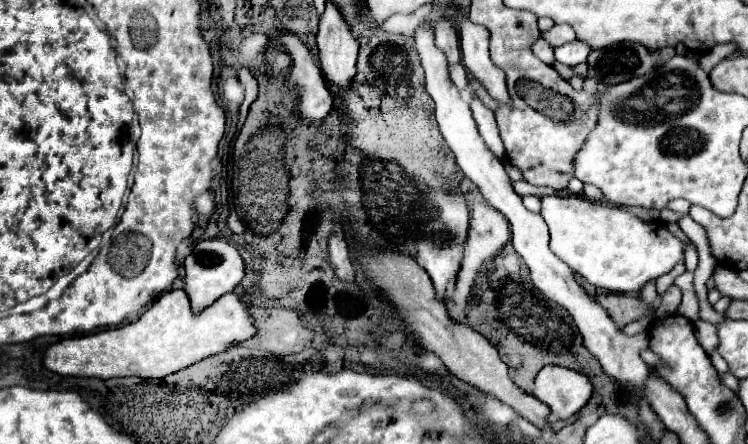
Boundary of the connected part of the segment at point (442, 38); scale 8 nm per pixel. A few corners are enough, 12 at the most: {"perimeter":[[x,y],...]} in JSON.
{"perimeter":[[448,18],[434,22],[436,46],[450,64],[460,62],[456,26]]}

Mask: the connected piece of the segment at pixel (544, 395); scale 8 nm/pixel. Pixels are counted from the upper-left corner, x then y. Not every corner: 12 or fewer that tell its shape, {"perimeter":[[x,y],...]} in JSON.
{"perimeter":[[544,366],[534,396],[566,420],[592,396],[586,374]]}

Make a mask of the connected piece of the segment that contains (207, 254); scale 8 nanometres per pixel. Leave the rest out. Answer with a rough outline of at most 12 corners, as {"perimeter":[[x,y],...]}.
{"perimeter":[[222,238],[198,242],[186,258],[194,314],[232,292],[244,260]]}

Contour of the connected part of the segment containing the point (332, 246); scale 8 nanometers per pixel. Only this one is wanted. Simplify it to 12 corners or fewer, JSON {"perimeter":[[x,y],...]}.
{"perimeter":[[342,228],[328,240],[330,264],[342,280],[354,280],[354,268]]}

